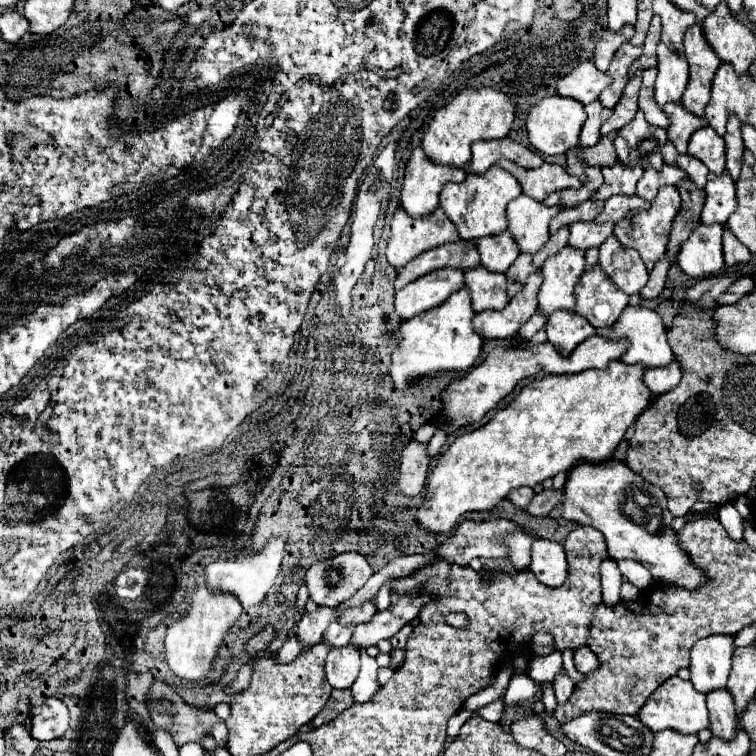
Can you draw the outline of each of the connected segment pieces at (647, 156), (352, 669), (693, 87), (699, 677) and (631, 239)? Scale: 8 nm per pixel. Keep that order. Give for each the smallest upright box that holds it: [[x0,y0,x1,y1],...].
[[614,113,666,169],[326,645,360,689],[682,23,722,117],[688,635,734,693],[614,187,680,271]]

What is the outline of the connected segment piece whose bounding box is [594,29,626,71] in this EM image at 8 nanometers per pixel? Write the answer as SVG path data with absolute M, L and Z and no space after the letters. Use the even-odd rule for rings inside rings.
M610 29L602 33L598 45L596 45L596 51L594 51L594 63L600 71L606 71L614 53L618 51L618 47L624 43L626 39L620 35L620 33L612 33Z

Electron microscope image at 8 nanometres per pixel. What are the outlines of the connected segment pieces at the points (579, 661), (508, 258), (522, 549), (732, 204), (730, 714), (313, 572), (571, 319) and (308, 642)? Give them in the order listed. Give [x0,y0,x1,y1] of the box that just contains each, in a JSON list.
[[574,647,600,673],[476,231,518,273],[506,533,532,569],[702,171,736,225],[708,689,738,741],[306,553,372,607],[546,313,596,357],[298,609,332,649]]

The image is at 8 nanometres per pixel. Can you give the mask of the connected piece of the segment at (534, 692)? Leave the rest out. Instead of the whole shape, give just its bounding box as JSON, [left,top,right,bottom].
[504,673,542,707]

